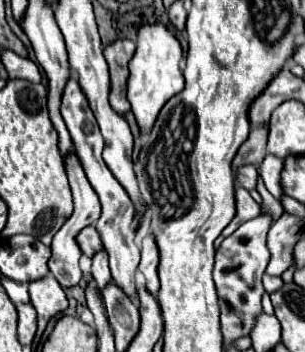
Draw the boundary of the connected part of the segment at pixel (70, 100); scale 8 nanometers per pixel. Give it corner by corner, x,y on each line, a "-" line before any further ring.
70,75
66,85
64,85
64,91
62,91
62,99
60,99
60,115
70,131
70,137
74,141
74,147
76,147
76,153
80,157
80,163
88,175
88,181
90,185
94,187
94,191
98,193
100,201
102,201
102,217
98,219
96,223
96,229
104,241
104,247
106,247
106,253
110,255
110,271
112,271
112,277
114,277
114,283
124,289
124,293
134,301
138,295
136,295
136,285
134,285
134,273
138,269
138,263
140,263
140,247
136,245
134,237
136,237
136,229
134,229
134,205
132,201
128,199
124,187
120,187
120,183
116,183
114,175
108,171
104,159
102,159
102,147
104,147
104,139
100,135
100,129
98,129
98,123
96,123
96,117
92,115
92,109
88,107
88,99
86,95
82,93
80,85
76,83
76,77

